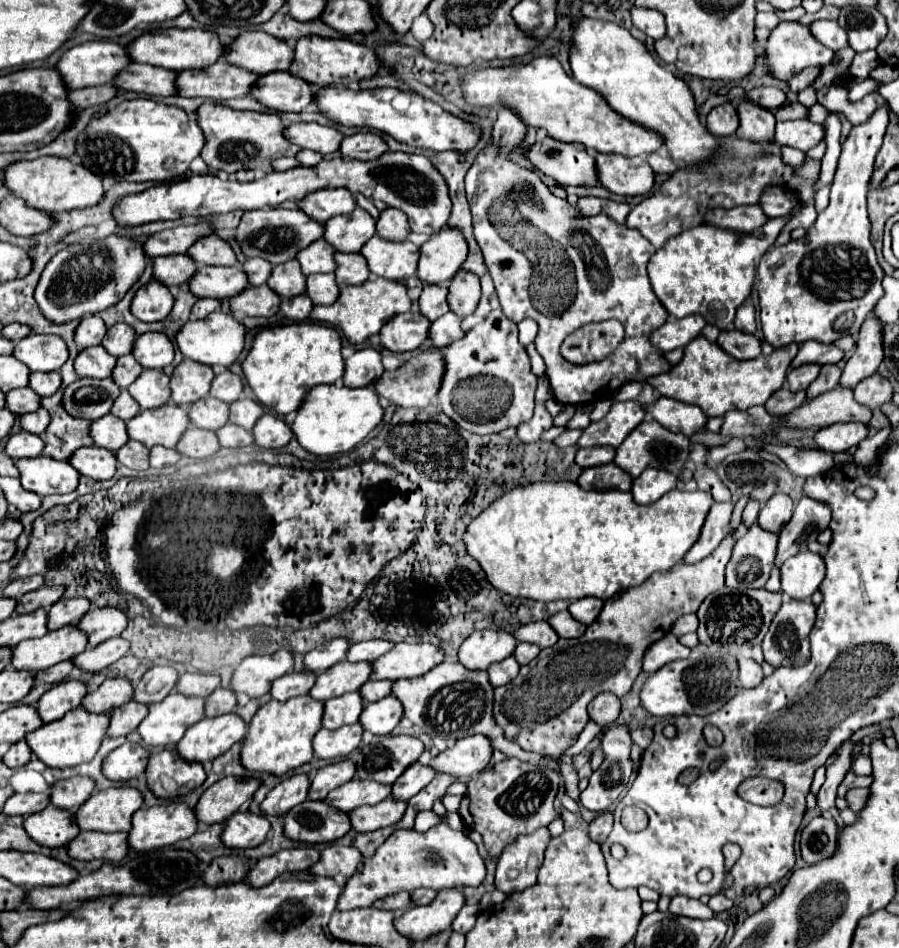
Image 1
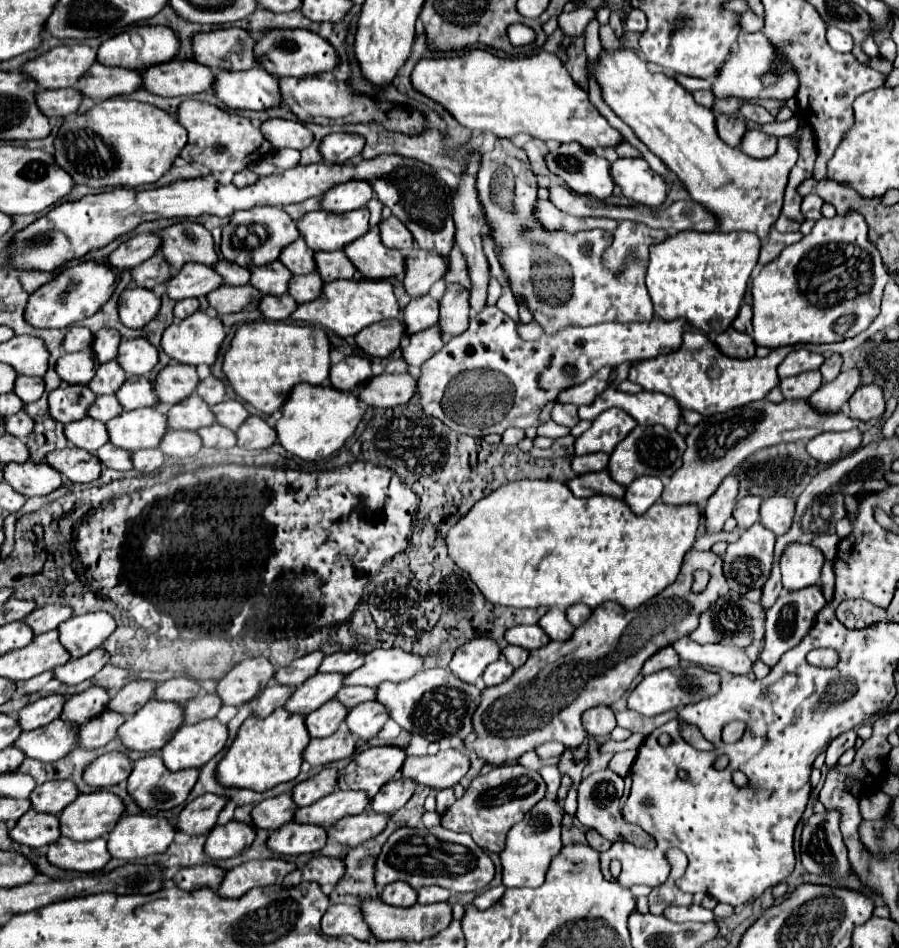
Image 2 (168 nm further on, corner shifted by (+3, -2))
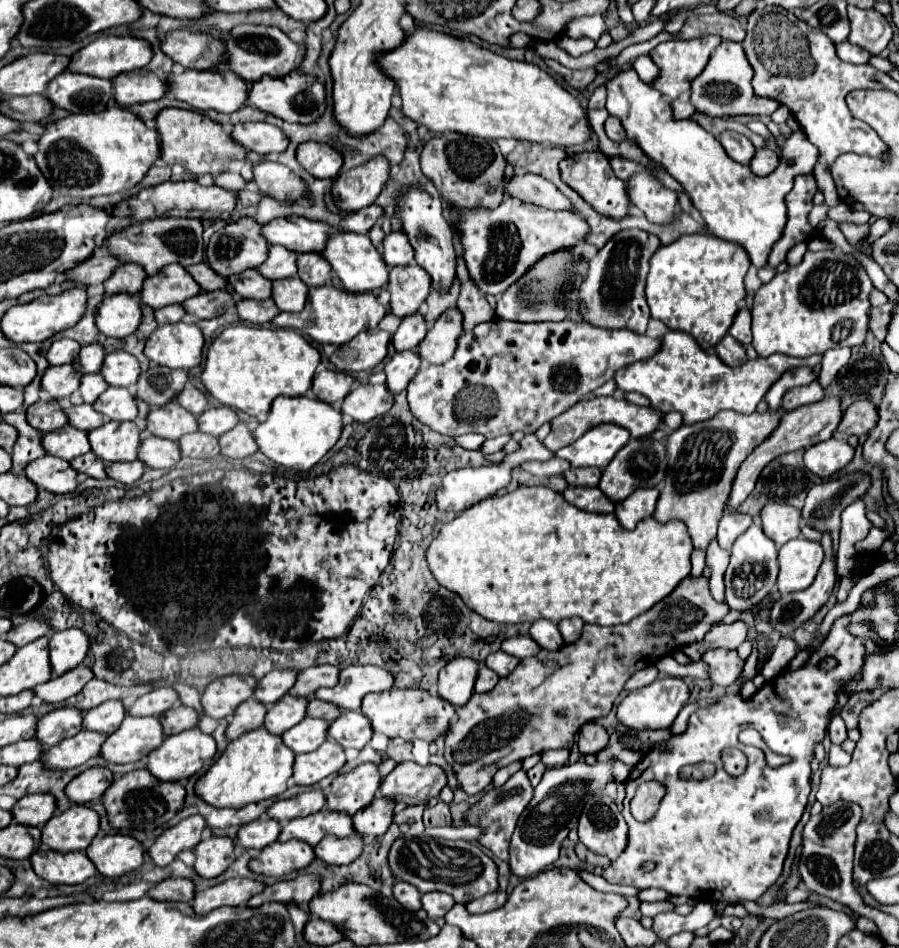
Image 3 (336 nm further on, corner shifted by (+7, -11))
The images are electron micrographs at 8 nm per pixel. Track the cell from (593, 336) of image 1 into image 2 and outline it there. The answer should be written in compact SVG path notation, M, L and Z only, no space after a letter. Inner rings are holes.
M485 307L481 313L471 317L471 325L459 337L453 337L437 355L427 359L417 377L417 391L421 397L421 407L427 415L437 417L447 427L467 433L473 437L485 437L487 433L503 433L507 427L527 429L537 425L541 409L557 401L559 391L567 387L585 383L591 375L595 375L601 367L617 367L625 361L651 359L661 353L677 351L683 337L685 319L663 321L653 319L649 323L599 323L591 327L565 327L555 335L543 333L537 341L525 341L517 333L517 323L507 317L497 307Z

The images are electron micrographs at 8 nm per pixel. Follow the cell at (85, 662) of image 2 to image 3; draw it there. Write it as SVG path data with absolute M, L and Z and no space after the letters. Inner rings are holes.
M77 666L71 672L65 672L63 676L51 678L47 684L39 684L39 688L35 688L35 694L41 696L45 702L51 704L61 704L65 702L69 696L75 696L83 690L83 686L93 680L93 672L87 666Z

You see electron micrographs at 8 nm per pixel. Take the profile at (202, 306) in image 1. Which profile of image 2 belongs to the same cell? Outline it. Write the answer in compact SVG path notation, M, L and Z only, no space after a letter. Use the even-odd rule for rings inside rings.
M181 299L175 303L175 309L173 309L173 315L177 319L185 319L187 315L195 313L199 309L199 301L197 299Z

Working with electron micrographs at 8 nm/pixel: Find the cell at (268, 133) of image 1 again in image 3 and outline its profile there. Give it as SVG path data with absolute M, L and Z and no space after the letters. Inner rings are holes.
M165 108L157 116L157 130L161 132L161 160L169 166L181 164L193 176L201 174L221 174L231 162L247 160L247 150L237 144L225 126L213 122L209 116L197 110L183 108Z

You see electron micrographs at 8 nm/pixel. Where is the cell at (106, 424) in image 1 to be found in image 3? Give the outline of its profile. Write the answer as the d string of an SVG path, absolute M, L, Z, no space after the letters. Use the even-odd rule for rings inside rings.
M67 424L59 430L47 432L43 436L43 448L51 456L57 456L57 458L63 458L63 460L73 460L77 456L87 454L91 450L91 444L89 444L87 432L77 430L71 424Z

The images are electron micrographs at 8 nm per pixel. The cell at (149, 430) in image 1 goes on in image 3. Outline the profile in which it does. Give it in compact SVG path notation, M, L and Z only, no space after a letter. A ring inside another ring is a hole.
M107 420L103 428L89 432L91 450L105 462L137 460L141 446L141 428L135 422Z

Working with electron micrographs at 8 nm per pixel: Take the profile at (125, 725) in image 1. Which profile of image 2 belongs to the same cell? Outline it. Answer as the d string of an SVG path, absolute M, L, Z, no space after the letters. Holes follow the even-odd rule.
M103 711L99 717L91 719L89 723L79 727L79 741L77 745L83 749L97 749L107 745L111 739L115 739L115 731L125 721L123 715Z

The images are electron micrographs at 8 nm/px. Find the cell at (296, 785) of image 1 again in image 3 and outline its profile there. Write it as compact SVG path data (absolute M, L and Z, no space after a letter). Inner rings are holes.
M261 816L259 820L253 820L251 824L245 824L239 828L237 844L245 850L261 850L267 844L275 842L281 832L281 824L269 816Z

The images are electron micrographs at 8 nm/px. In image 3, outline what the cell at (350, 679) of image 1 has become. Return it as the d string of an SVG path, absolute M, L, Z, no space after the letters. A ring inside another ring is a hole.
M283 696L279 702L269 706L269 712L265 716L265 728L271 734L283 734L285 730L293 728L307 716L307 696Z

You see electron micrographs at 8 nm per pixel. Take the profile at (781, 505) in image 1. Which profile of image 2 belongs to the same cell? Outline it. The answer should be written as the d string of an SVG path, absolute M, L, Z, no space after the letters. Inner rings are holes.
M775 495L761 503L761 525L771 529L775 535L785 535L791 527L795 513L795 501L791 497Z

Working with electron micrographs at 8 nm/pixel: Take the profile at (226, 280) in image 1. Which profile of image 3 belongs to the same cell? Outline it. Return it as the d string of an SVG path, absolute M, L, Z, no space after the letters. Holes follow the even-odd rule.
M171 264L159 272L159 276L149 276L143 284L141 298L143 304L151 308L163 308L167 304L183 304L185 300L197 296L201 286L187 274L181 264Z

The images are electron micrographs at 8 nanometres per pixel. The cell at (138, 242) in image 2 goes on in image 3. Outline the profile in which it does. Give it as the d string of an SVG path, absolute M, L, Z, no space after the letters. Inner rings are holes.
M99 248L99 252L95 252L95 256L91 256L91 260L85 260L83 264L79 264L79 268L73 268L71 272L67 272L71 276L73 282L79 282L83 286L89 284L103 284L107 278L113 276L113 272L121 266L123 262L113 256L111 252L107 252L105 248Z

